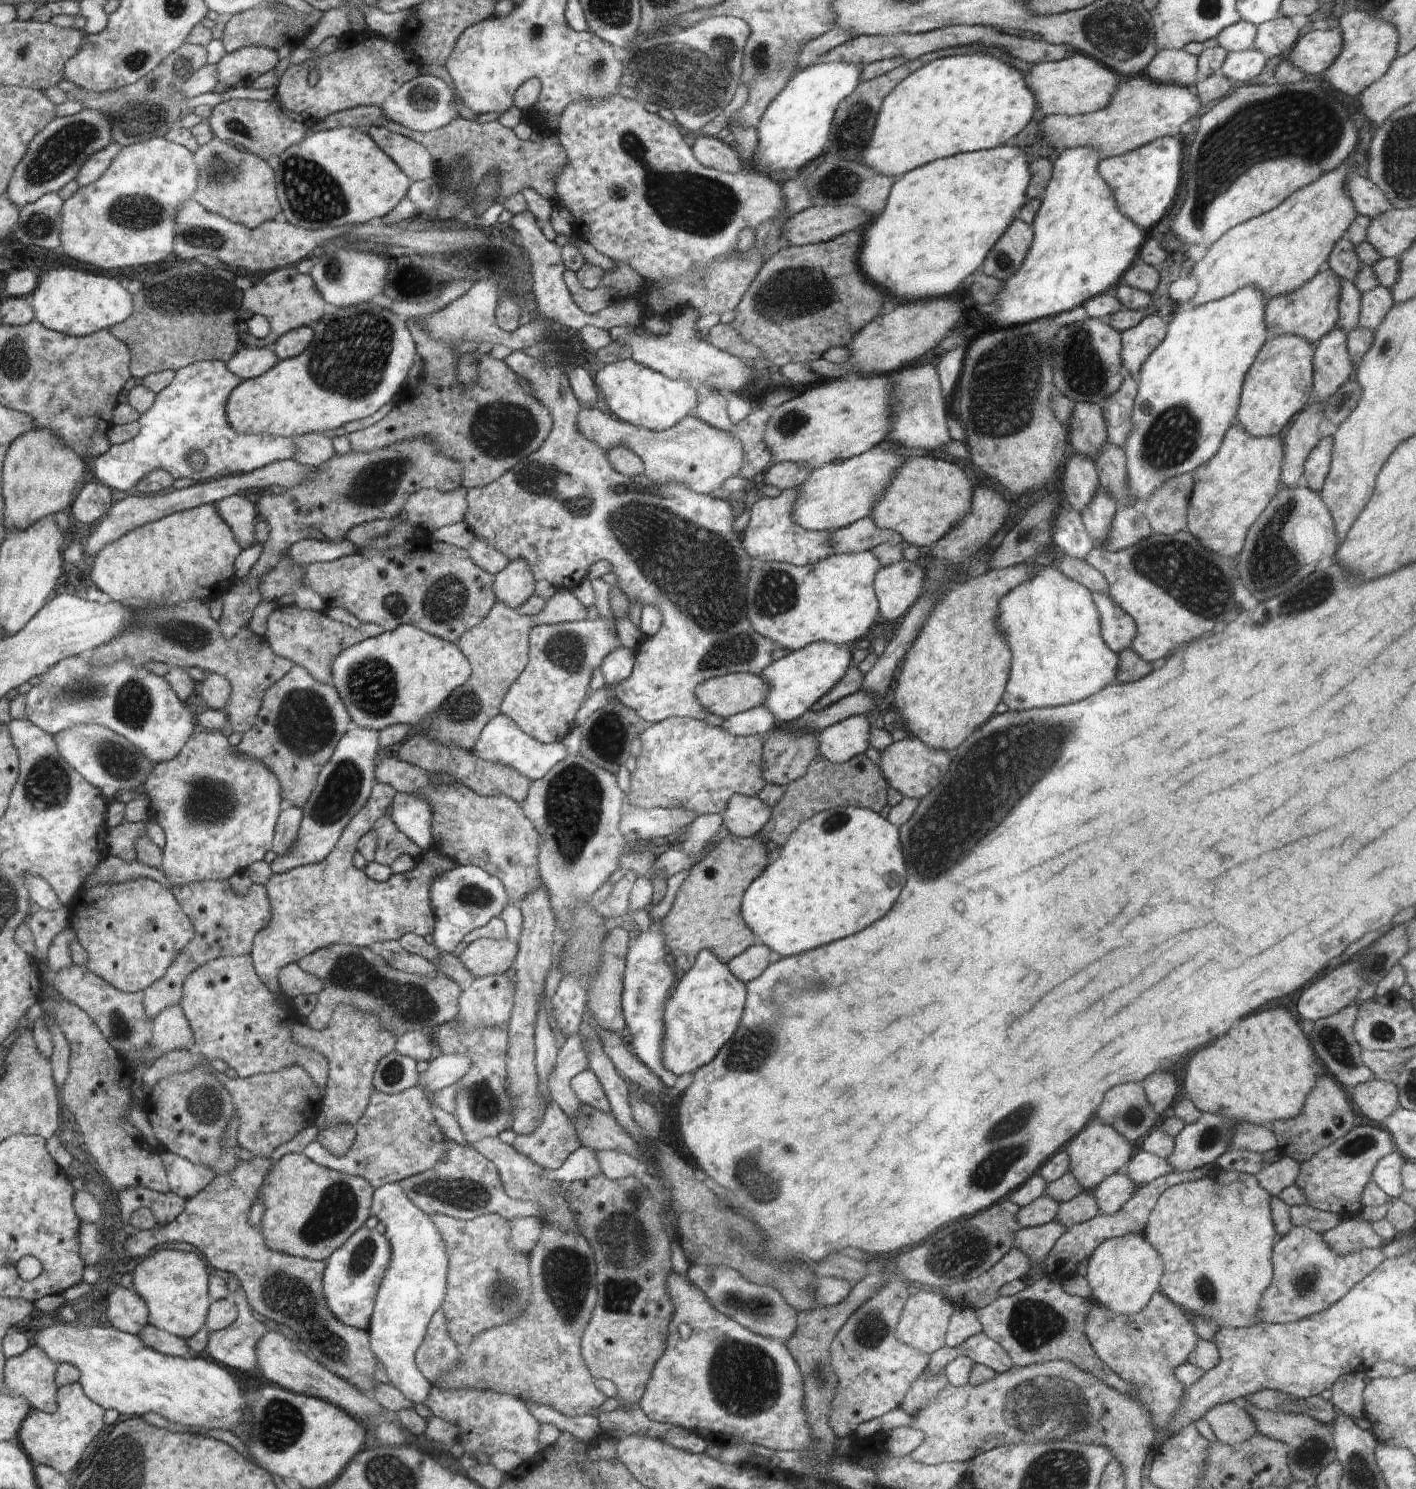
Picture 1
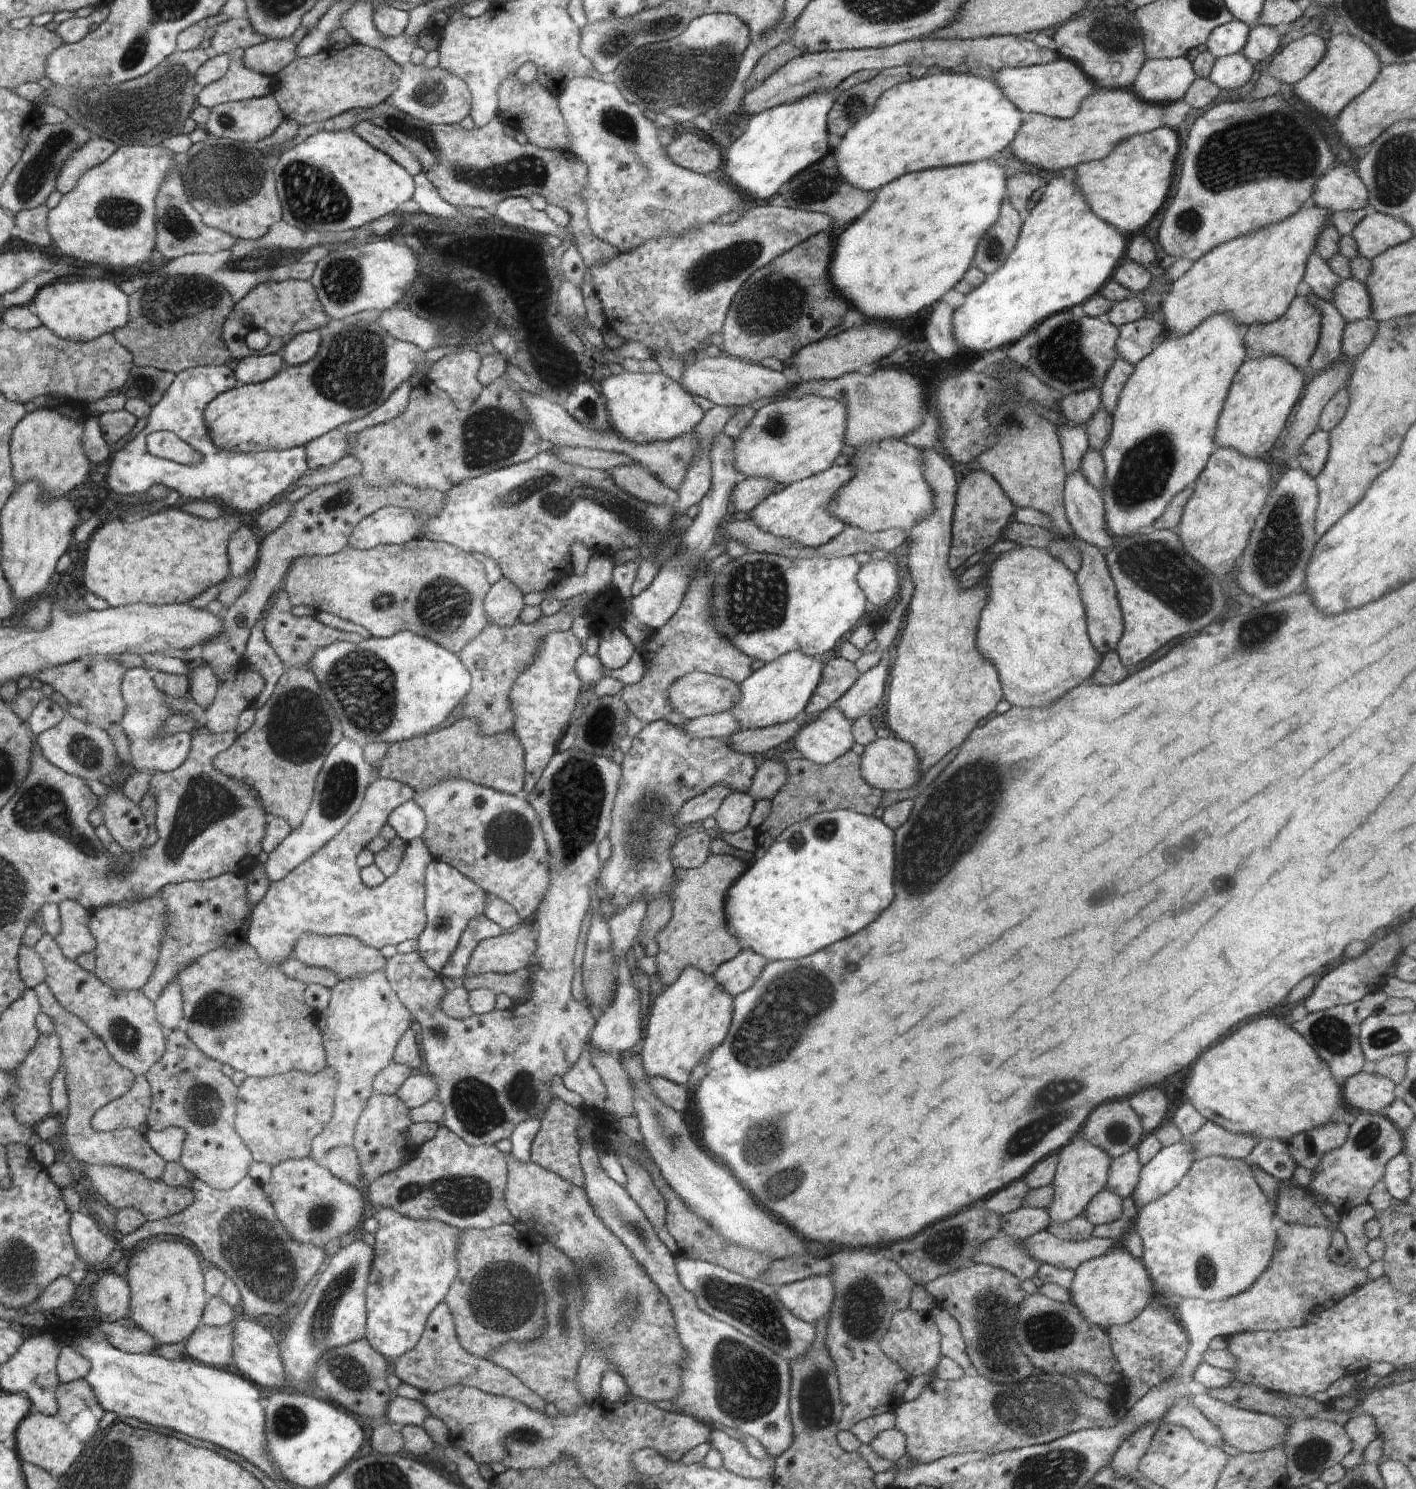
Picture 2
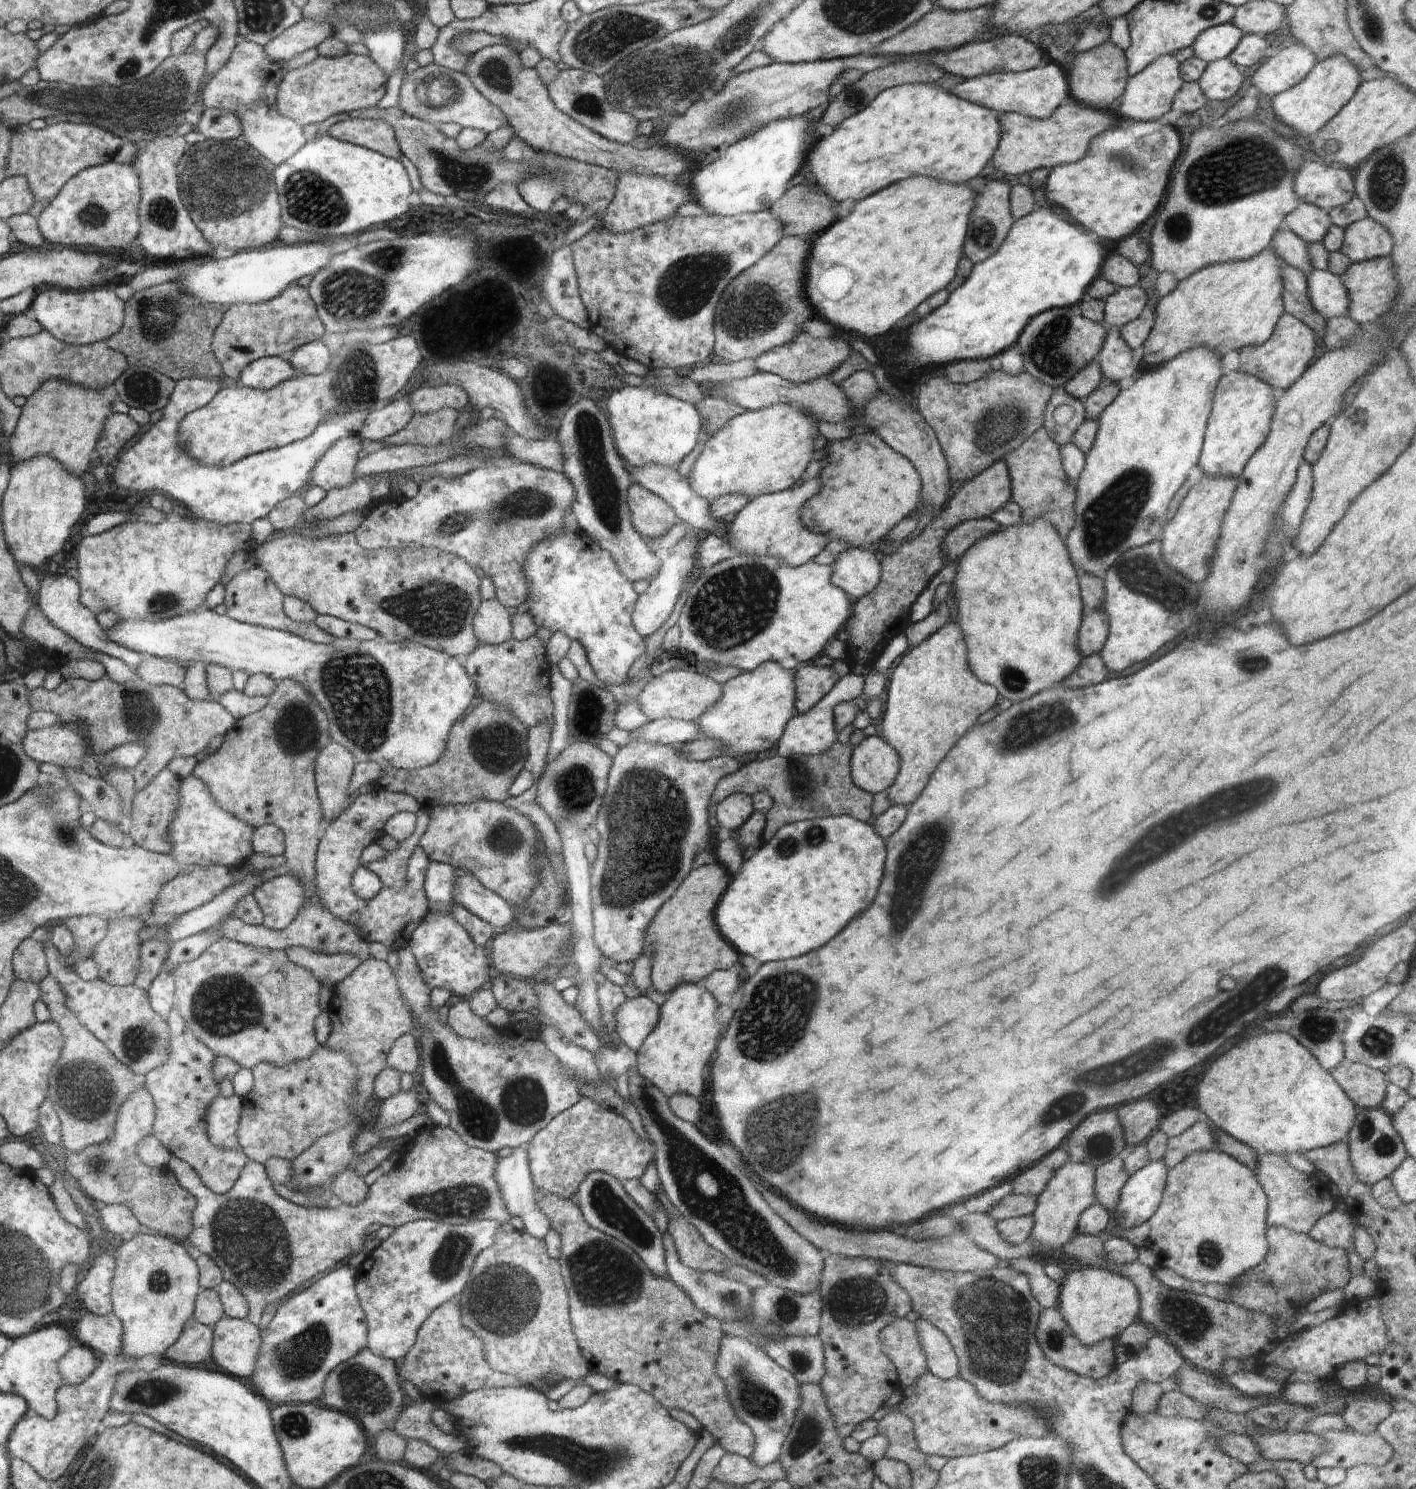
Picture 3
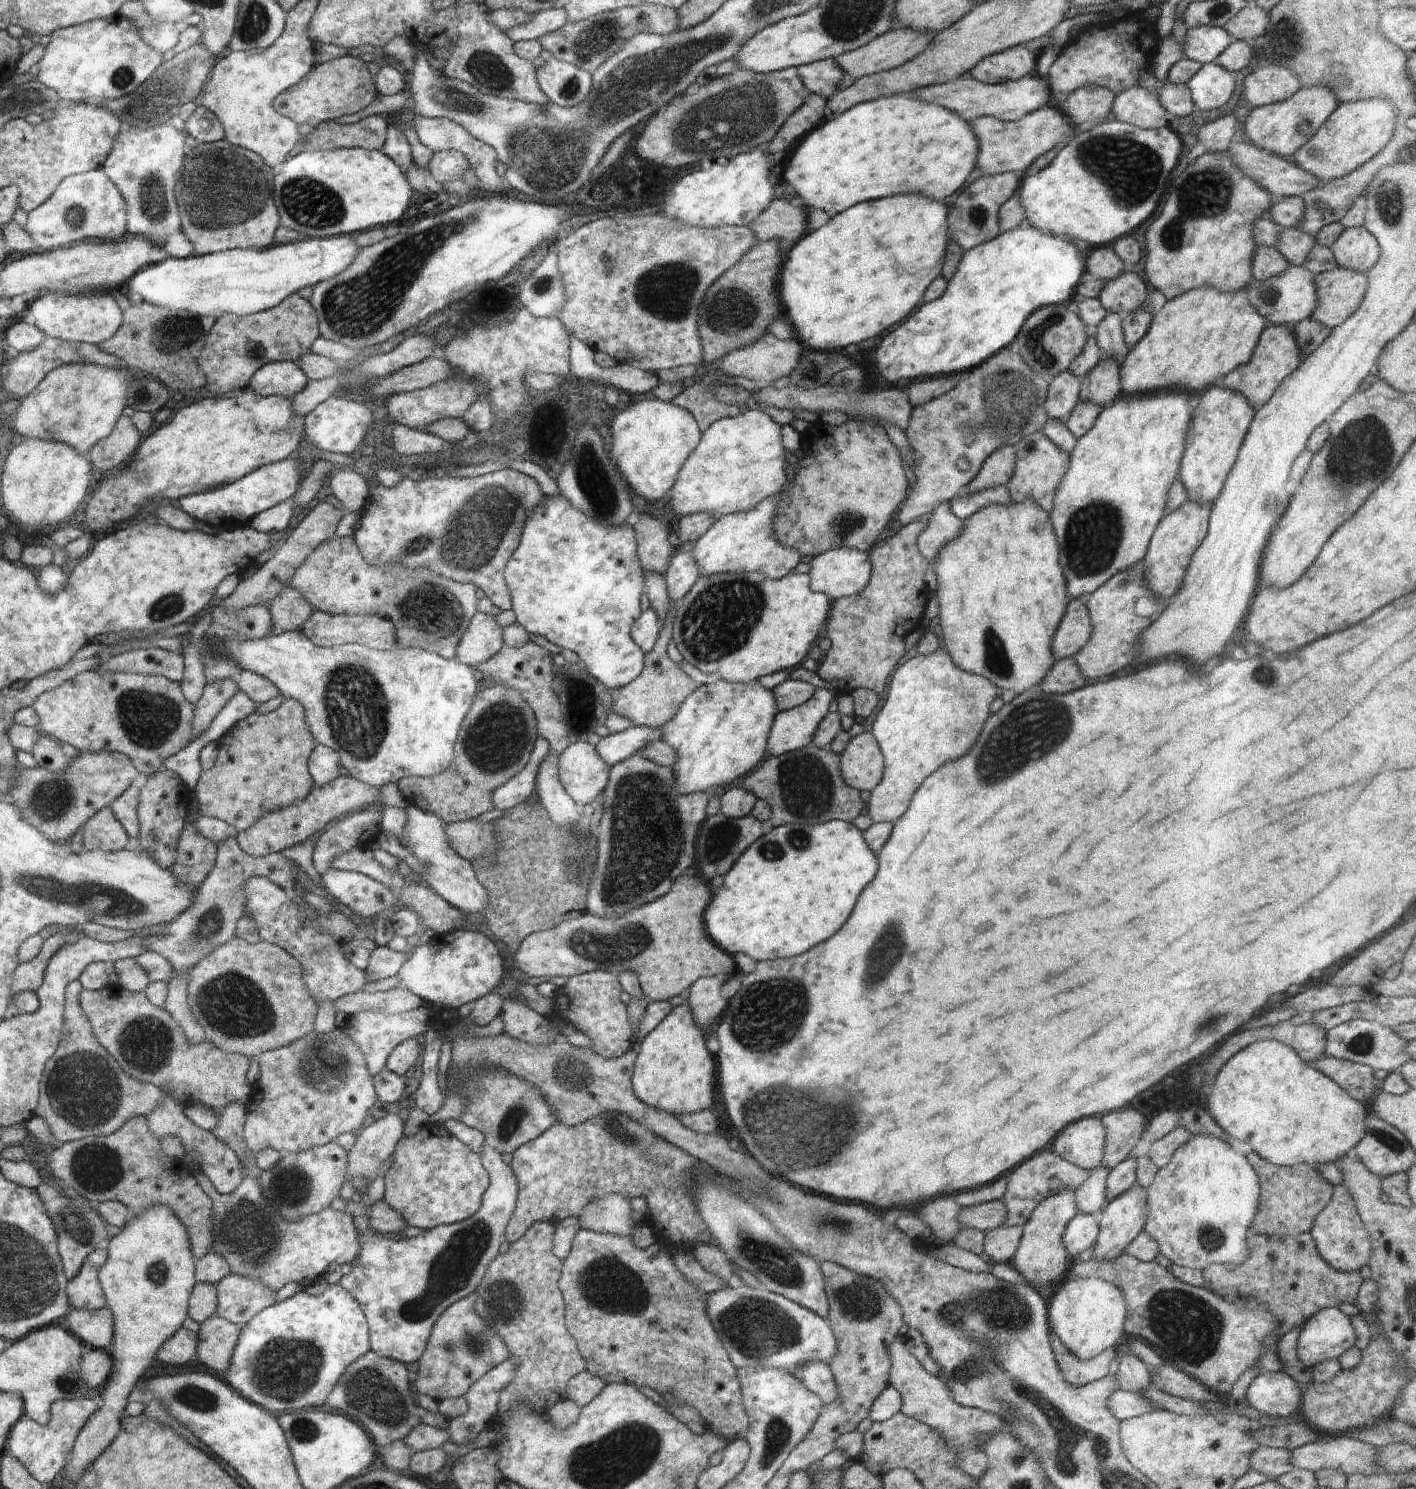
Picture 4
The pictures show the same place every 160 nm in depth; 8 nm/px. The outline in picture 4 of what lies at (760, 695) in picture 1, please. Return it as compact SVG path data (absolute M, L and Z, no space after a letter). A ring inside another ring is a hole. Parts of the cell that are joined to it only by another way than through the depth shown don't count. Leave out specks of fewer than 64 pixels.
M656 639L654 648L646 654L643 672L634 681L628 682L627 685L615 691L609 712L611 710L618 716L627 718L634 726L659 729L676 718L684 700L696 689L698 685L682 671L668 653L666 654L666 648L662 646L662 642Z

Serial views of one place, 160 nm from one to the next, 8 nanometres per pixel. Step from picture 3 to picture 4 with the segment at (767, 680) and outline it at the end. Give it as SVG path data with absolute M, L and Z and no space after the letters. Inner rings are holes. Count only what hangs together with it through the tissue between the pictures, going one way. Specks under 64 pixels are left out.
M713 678L708 683L698 686L682 704L676 718L659 728L661 739L680 755L670 767L678 775L680 794L706 793L730 784L732 780L748 774L764 756L767 742L778 714L778 702L774 692L765 689L757 681L731 683L720 678Z

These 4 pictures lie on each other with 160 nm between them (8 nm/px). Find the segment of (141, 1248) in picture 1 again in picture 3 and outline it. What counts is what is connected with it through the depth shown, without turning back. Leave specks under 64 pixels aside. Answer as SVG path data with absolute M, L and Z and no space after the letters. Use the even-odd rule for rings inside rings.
M436 1124L424 1126L413 1133L409 1145L403 1150L400 1162L388 1174L380 1176L369 1186L367 1199L362 1204L331 1204L325 1207L297 1205L284 1199L274 1190L275 1182L268 1178L266 1166L248 1159L246 1168L235 1182L235 1186L224 1194L216 1194L199 1177L197 1172L177 1156L171 1155L166 1166L187 1191L191 1191L198 1204L195 1206L194 1225L187 1244L194 1245L201 1253L207 1254L222 1271L223 1280L239 1287L250 1303L246 1320L258 1325L266 1304L278 1302L294 1292L302 1282L316 1274L333 1271L338 1262L350 1254L364 1252L368 1255L380 1241L370 1236L371 1230L386 1225L396 1228L409 1222L430 1219L449 1225L463 1225L470 1221L497 1220L501 1224L510 1221L516 1231L525 1229L525 1219L512 1216L506 1208L504 1198L496 1180L497 1153L468 1146L455 1130ZM366 1348L350 1360L344 1361L344 1366L337 1366L336 1370L331 1371L332 1378L328 1378L328 1386L324 1385L321 1404L357 1418L370 1437L394 1428L396 1418L399 1418L404 1406L405 1392L402 1392L401 1384L398 1384L393 1360L386 1360Z

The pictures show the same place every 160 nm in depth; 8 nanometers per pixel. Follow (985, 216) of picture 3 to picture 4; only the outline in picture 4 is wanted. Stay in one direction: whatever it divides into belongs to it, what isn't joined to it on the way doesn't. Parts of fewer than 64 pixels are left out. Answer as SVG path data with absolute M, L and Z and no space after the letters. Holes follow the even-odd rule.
M1008 171L997 175L983 175L964 188L947 214L948 238L956 241L966 252L976 245L992 240L999 233L998 213L1000 207L1019 188L1021 176Z

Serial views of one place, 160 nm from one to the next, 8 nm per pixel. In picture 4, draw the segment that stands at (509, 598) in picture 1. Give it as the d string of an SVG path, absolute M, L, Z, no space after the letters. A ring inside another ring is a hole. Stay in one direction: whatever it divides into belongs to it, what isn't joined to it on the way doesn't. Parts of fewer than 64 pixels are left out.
M477 612L458 646L456 660L476 667L494 657L503 648L503 642L502 627L498 627L495 618Z

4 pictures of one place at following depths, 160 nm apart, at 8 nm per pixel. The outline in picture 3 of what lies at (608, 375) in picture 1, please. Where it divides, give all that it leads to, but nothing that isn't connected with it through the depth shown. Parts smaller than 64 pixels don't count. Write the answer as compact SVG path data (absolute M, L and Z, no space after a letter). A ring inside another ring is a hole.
M630 386L614 391L607 407L617 451L630 467L655 464L677 469L684 456L698 444L698 434L703 427L699 411L692 403L668 395L666 391Z

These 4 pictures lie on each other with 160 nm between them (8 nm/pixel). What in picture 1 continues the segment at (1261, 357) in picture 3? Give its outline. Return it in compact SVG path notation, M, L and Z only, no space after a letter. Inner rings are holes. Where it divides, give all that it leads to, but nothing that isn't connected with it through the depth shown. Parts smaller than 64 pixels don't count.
M1325 266L1312 280L1293 293L1266 300L1264 320L1267 340L1278 335L1298 335L1315 346L1323 336L1337 327L1340 295L1337 274Z

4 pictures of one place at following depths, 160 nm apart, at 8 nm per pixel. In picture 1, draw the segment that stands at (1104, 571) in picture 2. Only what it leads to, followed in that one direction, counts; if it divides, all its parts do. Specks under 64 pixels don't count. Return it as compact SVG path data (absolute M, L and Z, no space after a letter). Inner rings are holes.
M1094 593L1101 626L1101 635L1113 653L1121 653L1131 646L1136 636L1134 619L1128 616L1112 599L1109 593Z

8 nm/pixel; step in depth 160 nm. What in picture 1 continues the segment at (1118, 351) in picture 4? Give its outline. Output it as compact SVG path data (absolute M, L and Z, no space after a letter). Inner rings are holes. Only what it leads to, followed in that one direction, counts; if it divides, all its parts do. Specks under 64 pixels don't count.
M1128 374L1119 389L1103 402L1107 440L1122 447L1131 429L1131 412L1137 395L1137 381Z

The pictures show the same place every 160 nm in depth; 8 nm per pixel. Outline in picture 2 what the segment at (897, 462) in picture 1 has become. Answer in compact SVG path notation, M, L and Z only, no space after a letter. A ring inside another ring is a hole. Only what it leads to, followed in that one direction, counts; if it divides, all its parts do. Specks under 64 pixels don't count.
M849 464L831 466L820 474L786 485L782 490L773 491L760 504L753 508L750 519L763 533L775 537L787 538L801 543L803 547L812 549L821 547L825 542L838 537L846 524L830 512L830 506L838 497L840 488L850 482L855 476L855 467Z

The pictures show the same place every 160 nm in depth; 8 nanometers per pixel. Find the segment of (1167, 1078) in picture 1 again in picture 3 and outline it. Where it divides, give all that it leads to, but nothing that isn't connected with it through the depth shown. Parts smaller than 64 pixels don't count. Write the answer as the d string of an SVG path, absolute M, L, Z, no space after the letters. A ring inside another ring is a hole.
M1149 1098L1136 1099L1116 1108L1125 1138L1126 1151L1146 1142L1159 1130L1162 1117Z

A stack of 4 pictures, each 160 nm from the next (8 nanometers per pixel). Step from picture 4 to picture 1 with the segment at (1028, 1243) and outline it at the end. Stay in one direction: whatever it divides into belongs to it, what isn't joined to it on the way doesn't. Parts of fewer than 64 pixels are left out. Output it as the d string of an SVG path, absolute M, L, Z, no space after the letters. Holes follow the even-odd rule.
M1095 1114L1079 1134L1071 1137L1071 1140L1066 1144L1065 1148L1069 1154L1069 1172L1076 1178L1084 1192L1094 1192L1094 1189L1105 1178L1124 1170L1131 1159L1132 1145L1110 1125L1098 1122Z

